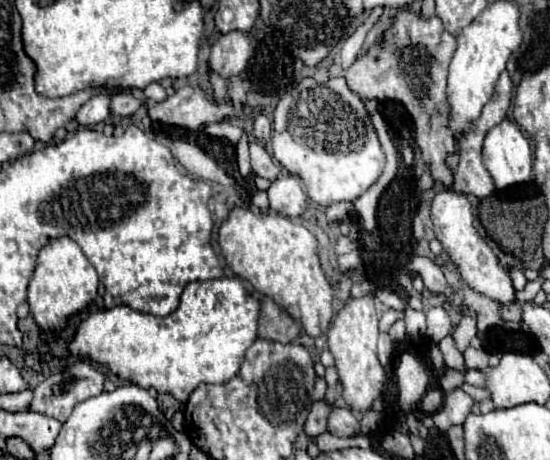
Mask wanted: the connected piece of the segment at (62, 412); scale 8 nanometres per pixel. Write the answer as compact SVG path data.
M76 361L74 365L66 367L62 373L50 375L48 379L44 379L36 389L34 389L34 399L30 409L36 413L44 413L50 415L58 421L66 421L72 413L72 409L76 407L76 403L100 395L102 393L102 385L104 385L106 375L102 371L98 371L90 361Z

